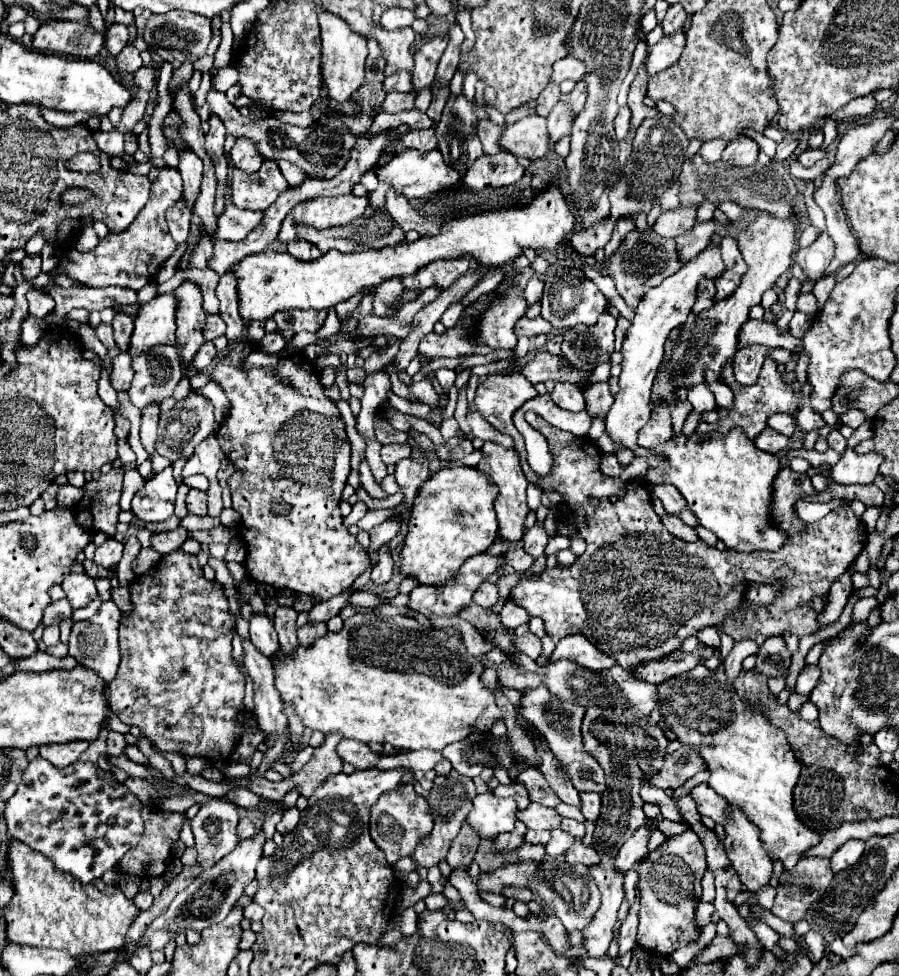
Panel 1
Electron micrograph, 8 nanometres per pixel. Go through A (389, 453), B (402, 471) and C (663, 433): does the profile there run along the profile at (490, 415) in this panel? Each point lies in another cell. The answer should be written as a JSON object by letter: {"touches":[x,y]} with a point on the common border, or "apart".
{"A":"apart","B":"apart","C":"apart"}

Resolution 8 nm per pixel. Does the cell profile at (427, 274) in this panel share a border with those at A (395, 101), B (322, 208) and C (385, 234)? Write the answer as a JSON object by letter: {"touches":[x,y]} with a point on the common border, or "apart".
{"A":"apart","B":"apart","C":"apart"}

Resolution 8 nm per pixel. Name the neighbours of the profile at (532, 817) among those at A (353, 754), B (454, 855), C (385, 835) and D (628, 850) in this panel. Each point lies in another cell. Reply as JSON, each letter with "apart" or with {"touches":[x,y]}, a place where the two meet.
{"A":"apart","B":"apart","C":"apart","D":"apart"}

